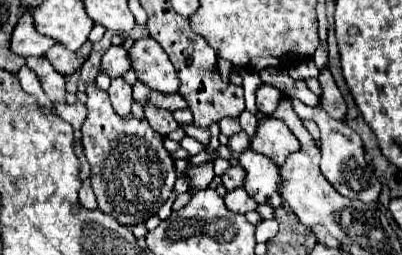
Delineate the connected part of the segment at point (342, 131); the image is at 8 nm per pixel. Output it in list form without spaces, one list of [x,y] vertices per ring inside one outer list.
[[[292,97],[292,107],[298,117],[302,119],[312,119],[320,127],[320,151],[322,151],[322,161],[320,161],[320,171],[324,177],[330,181],[330,185],[344,197],[358,199],[362,203],[372,203],[380,195],[380,179],[374,177],[374,171],[364,159],[364,147],[360,135],[344,125],[342,121],[332,119],[322,107],[308,107],[302,101]]]

